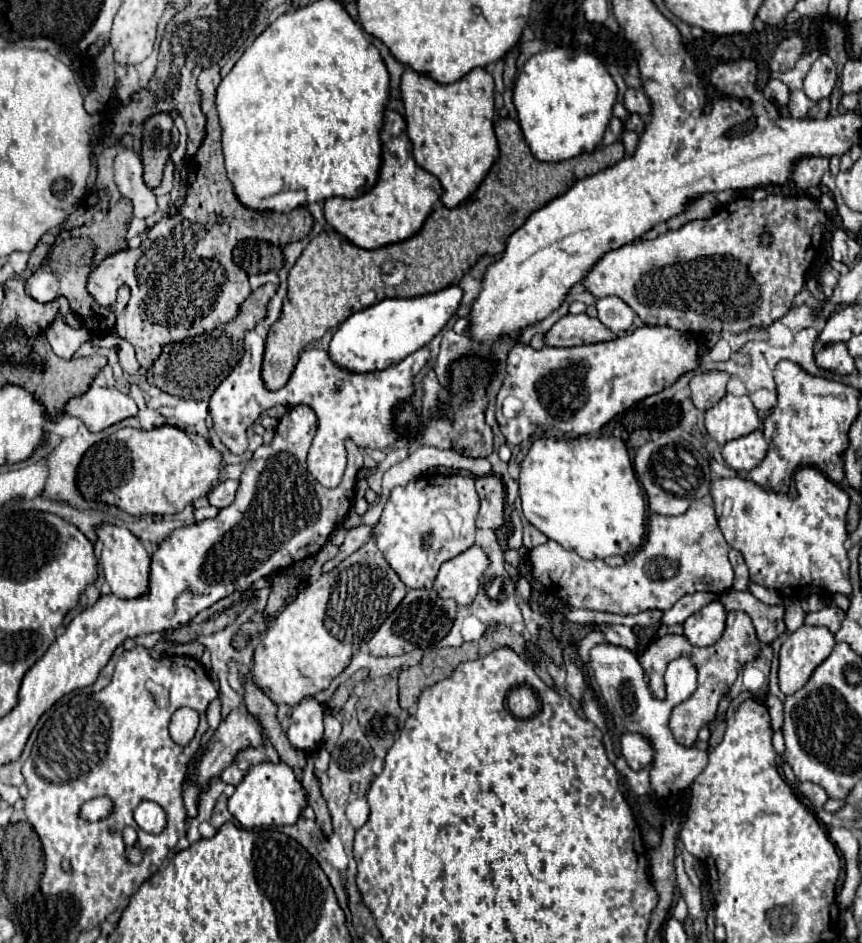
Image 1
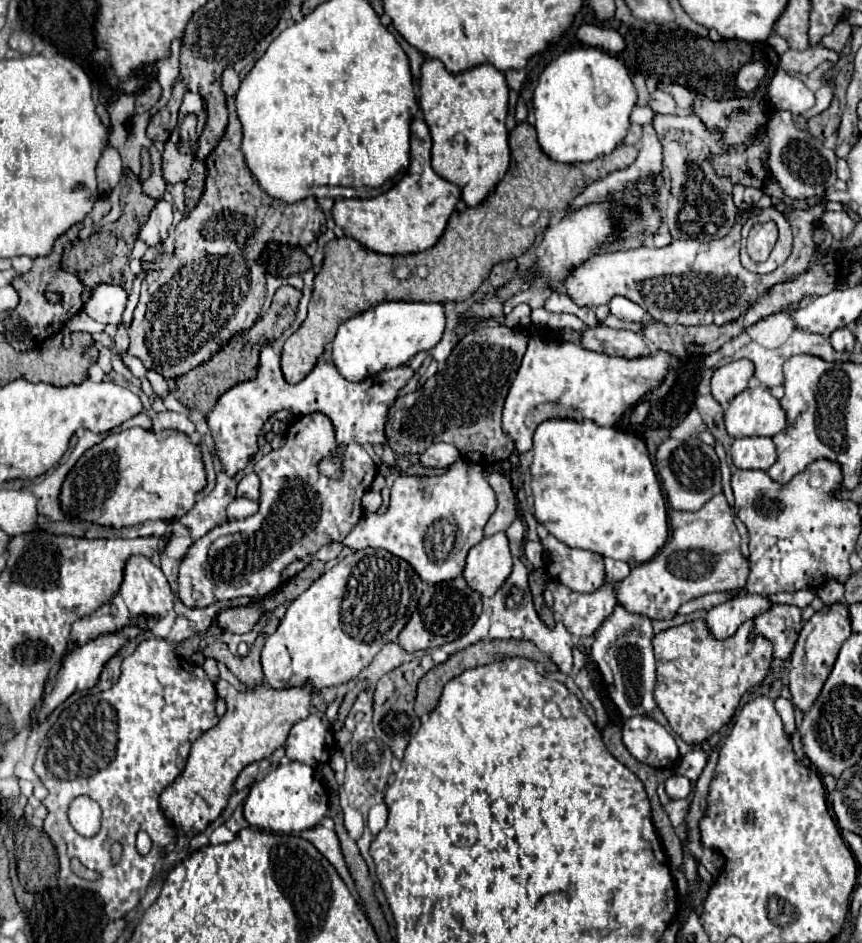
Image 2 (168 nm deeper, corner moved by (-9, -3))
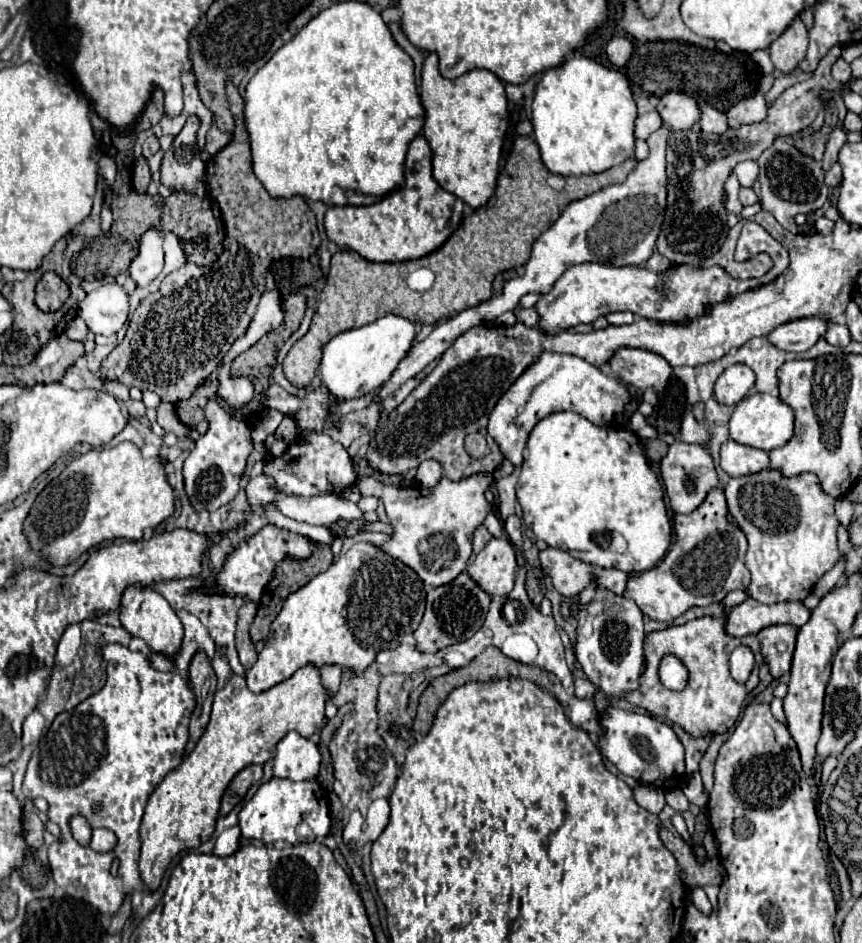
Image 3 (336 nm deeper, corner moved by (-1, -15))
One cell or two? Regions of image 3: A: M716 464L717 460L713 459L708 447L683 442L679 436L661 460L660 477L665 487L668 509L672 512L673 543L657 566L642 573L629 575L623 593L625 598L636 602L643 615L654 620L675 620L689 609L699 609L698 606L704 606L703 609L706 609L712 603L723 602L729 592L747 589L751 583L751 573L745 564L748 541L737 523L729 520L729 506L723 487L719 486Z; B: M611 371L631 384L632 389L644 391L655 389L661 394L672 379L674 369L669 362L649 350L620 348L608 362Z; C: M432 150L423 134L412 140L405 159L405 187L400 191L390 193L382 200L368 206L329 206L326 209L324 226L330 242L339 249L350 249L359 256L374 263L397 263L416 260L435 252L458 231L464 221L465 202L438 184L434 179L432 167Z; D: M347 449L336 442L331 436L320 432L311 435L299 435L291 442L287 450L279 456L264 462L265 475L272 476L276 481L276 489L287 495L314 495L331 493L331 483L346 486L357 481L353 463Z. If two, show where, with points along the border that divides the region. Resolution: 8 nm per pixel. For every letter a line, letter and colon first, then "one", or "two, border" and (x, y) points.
A: two, border (718, 486), (715, 486), (693, 510), (688, 513), (675, 512), (672, 514)
B: one
C: one
D: one

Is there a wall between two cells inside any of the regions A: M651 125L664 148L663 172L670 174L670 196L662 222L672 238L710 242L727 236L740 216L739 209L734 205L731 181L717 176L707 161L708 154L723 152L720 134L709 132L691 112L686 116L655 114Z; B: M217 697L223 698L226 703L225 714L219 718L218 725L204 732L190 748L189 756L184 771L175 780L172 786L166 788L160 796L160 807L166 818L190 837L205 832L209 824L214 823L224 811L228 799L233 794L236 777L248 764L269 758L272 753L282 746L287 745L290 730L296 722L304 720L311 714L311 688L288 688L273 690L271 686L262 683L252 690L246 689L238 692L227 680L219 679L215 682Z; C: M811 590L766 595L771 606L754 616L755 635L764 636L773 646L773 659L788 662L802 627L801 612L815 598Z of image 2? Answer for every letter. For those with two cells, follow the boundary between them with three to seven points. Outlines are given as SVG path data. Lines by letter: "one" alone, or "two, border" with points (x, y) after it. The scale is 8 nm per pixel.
A: one
B: one
C: two, border (771, 604), (788, 603), (796, 605), (801, 610)

